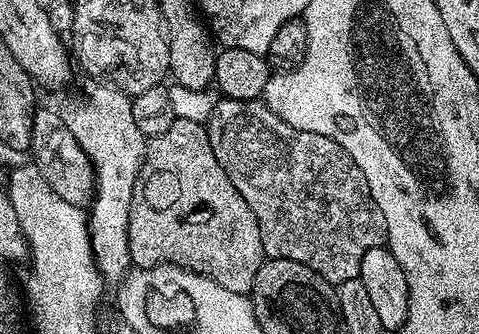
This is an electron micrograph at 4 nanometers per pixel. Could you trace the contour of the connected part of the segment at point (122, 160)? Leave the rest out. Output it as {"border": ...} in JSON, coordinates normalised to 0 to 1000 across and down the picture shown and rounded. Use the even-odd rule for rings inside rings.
{"border":[[[188,249],[173,290],[127,317],[129,356],[196,503],[196,584],[184,614],[184,671],[196,781],[223,844],[261,832],[276,802],[267,740],[267,632],[309,413],[276,356],[276,302],[228,249]]]}

